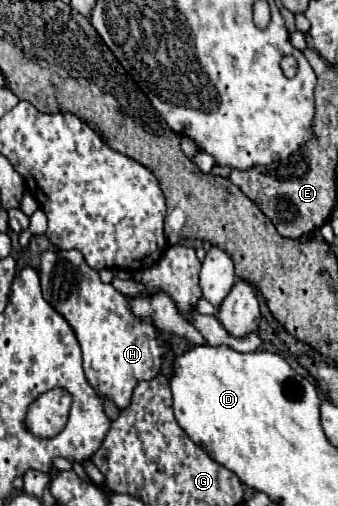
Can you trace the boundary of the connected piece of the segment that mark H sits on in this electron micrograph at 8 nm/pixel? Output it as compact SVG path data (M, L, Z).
M77 249L45 251L41 255L39 275L41 275L41 287L43 287L45 301L51 303L51 307L57 309L67 319L67 323L73 327L73 331L77 335L77 341L79 341L81 351L83 351L83 371L85 371L89 385L99 395L113 399L113 403L119 409L127 407L131 401L133 389L141 381L147 381L147 379L151 381L153 377L157 377L161 373L161 365L165 361L165 355L171 349L169 341L161 335L161 329L153 323L147 323L143 317L135 317L129 309L129 301L133 297L117 291L111 283L103 283L99 273L85 263L81 251L77 251Z

